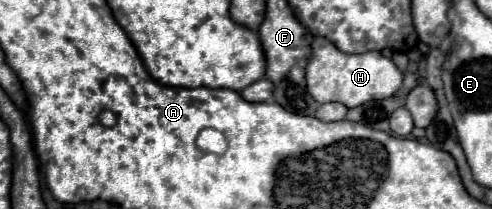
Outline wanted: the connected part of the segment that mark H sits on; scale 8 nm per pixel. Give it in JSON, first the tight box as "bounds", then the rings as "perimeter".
{"bounds":[307,38,403,108],"perimeter":[[[327,38],[313,40],[313,56],[307,64],[307,90],[319,102],[341,102],[347,108],[361,106],[371,100],[383,100],[393,96],[403,84],[401,70],[383,56],[381,52],[365,54],[345,54]]]}

